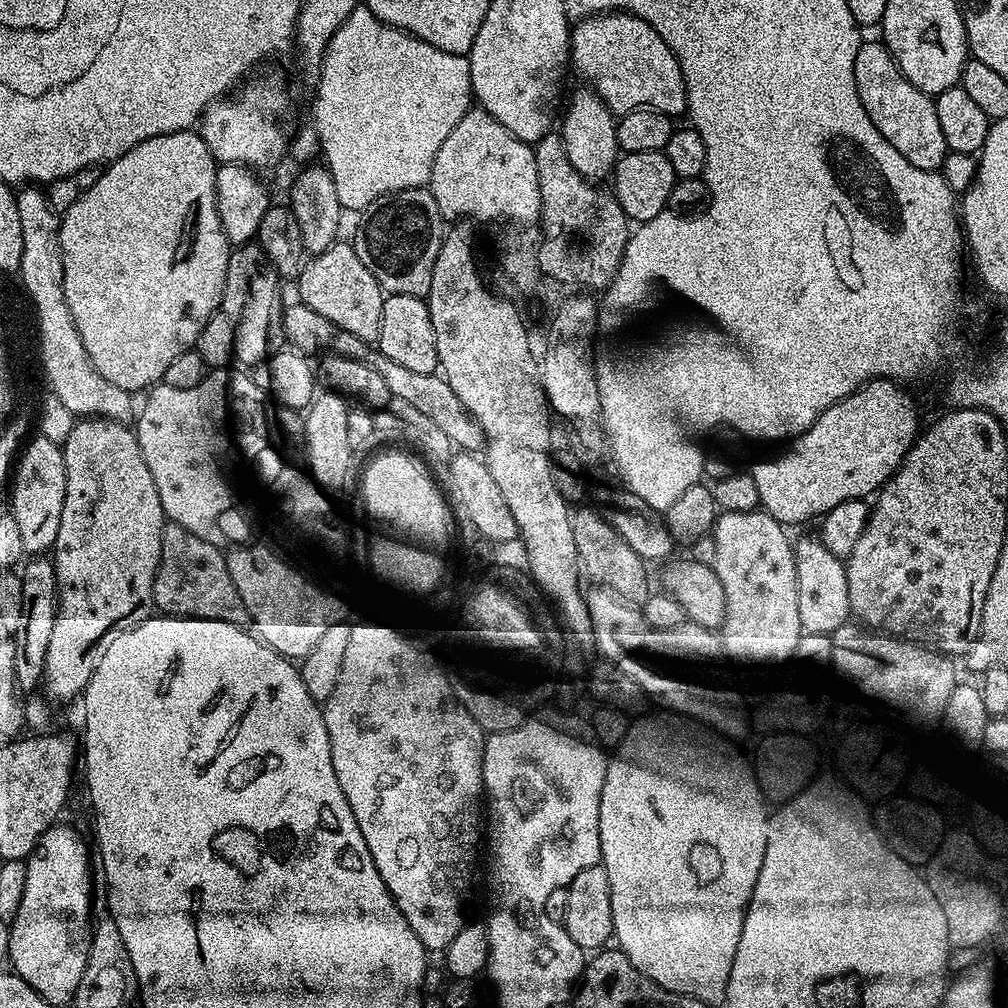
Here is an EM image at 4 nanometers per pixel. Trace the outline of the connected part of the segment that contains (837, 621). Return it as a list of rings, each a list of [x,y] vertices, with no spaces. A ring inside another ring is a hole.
[[[815,535],[795,541],[798,574],[798,622],[807,634],[827,636],[849,623],[852,616],[850,586],[846,586],[845,561],[839,560]]]

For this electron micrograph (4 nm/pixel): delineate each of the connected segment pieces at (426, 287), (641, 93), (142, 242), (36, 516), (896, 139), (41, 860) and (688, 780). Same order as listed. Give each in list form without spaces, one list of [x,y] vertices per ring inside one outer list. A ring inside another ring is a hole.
[[[427,187],[407,188],[391,192],[389,196],[379,198],[363,209],[360,225],[350,240],[352,249],[362,258],[362,266],[374,274],[378,286],[388,294],[410,294],[421,298],[427,297],[430,290],[430,274],[434,274],[434,262],[438,259],[440,244],[444,241],[445,221],[438,210],[438,202],[434,202]]]
[[[602,12],[598,16],[586,16],[575,21],[570,32],[570,64],[576,67],[583,83],[595,92],[596,97],[617,117],[627,112],[637,112],[640,108],[649,108],[652,112],[661,112],[673,118],[683,117],[688,110],[688,87],[684,84],[684,75],[680,69],[680,59],[670,50],[670,46],[642,18],[631,12]]]
[[[189,130],[174,134],[162,134],[158,138],[146,138],[146,142],[126,150],[126,154],[111,161],[101,171],[98,182],[94,182],[94,186],[90,186],[90,190],[86,190],[86,194],[82,194],[78,198],[78,202],[74,202],[74,206],[70,206],[70,210],[66,210],[62,214],[60,245],[62,246],[62,266],[64,267],[64,293],[66,294],[66,302],[70,306],[72,321],[78,330],[78,338],[82,338],[82,346],[86,346],[86,354],[90,358],[94,370],[98,370],[98,374],[102,374],[102,378],[106,378],[106,382],[114,382],[114,386],[122,386],[122,390],[140,394],[161,383],[170,362],[174,362],[174,358],[178,358],[178,354],[195,349],[198,334],[202,334],[202,326],[206,326],[209,318],[223,305],[230,245],[222,230],[222,222],[218,218],[218,206],[216,205],[217,167],[218,161],[210,154],[199,131]]]
[[[39,434],[33,436],[32,441],[29,439],[23,445],[14,464],[14,475],[10,480],[10,515],[14,522],[18,522],[25,553],[48,554],[55,549],[58,526],[62,522],[62,502],[66,498],[66,462],[61,445],[50,442],[50,438]]]
[[[879,39],[876,40],[869,44],[868,41],[861,43],[858,58],[854,58],[854,82],[858,86],[858,98],[862,98],[866,114],[870,114],[870,122],[878,126],[878,134],[882,134],[882,138],[886,138],[886,142],[890,142],[890,146],[894,146],[894,150],[906,158],[906,162],[918,166],[918,170],[940,172],[949,150],[938,123],[936,101],[904,77],[892,59],[892,53]]]
[[[60,827],[47,828],[40,835],[40,843],[36,845],[35,853],[28,857],[26,891],[22,893],[22,906],[18,906],[18,914],[8,930],[10,934],[8,960],[11,967],[17,976],[21,976],[43,1000],[53,1006],[73,1003],[78,986],[82,982],[82,974],[88,965],[94,919],[92,868],[88,865],[88,852],[74,829]]]
[[[668,718],[672,720],[644,720],[640,725],[633,727],[624,739],[624,743],[619,746],[618,751],[608,762],[606,770],[606,782],[602,786],[602,798],[600,799],[600,859],[603,863],[606,874],[610,878],[610,906],[614,914],[614,940],[619,951],[626,954],[626,958],[639,972],[646,978],[650,978],[658,986],[662,986],[671,992],[677,992],[683,996],[689,996],[695,1000],[702,1001],[705,1006],[712,1004],[723,1005],[728,995],[728,979],[730,978],[730,970],[734,966],[734,954],[738,950],[738,938],[742,938],[742,926],[746,918],[746,910],[750,898],[754,894],[754,886],[758,882],[758,870],[762,870],[762,858],[766,858],[766,838],[768,837],[768,818],[770,815],[769,805],[766,803],[766,797],[760,791],[760,782],[756,779],[756,773],[747,764],[734,749],[731,748],[727,739],[721,738],[719,735],[713,734],[711,731],[705,730],[703,727],[697,726],[692,722],[685,722],[680,718]]]

